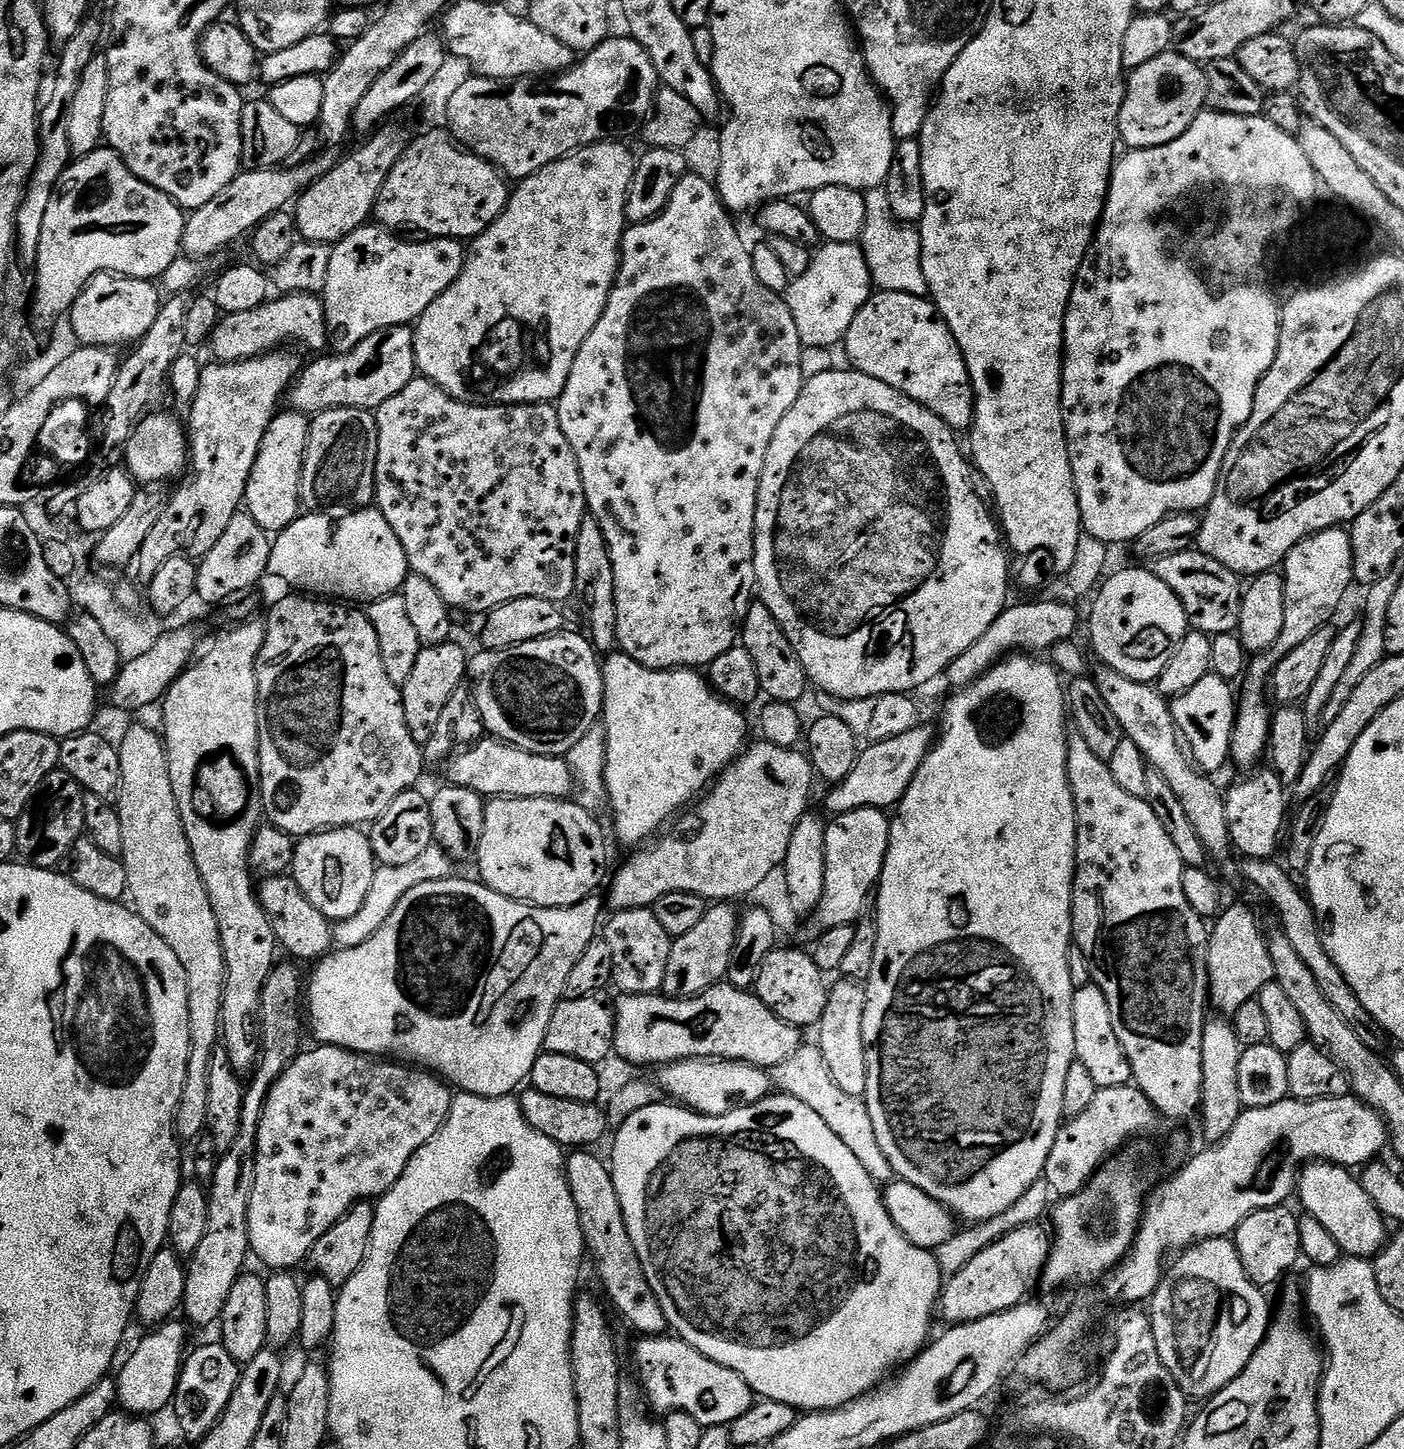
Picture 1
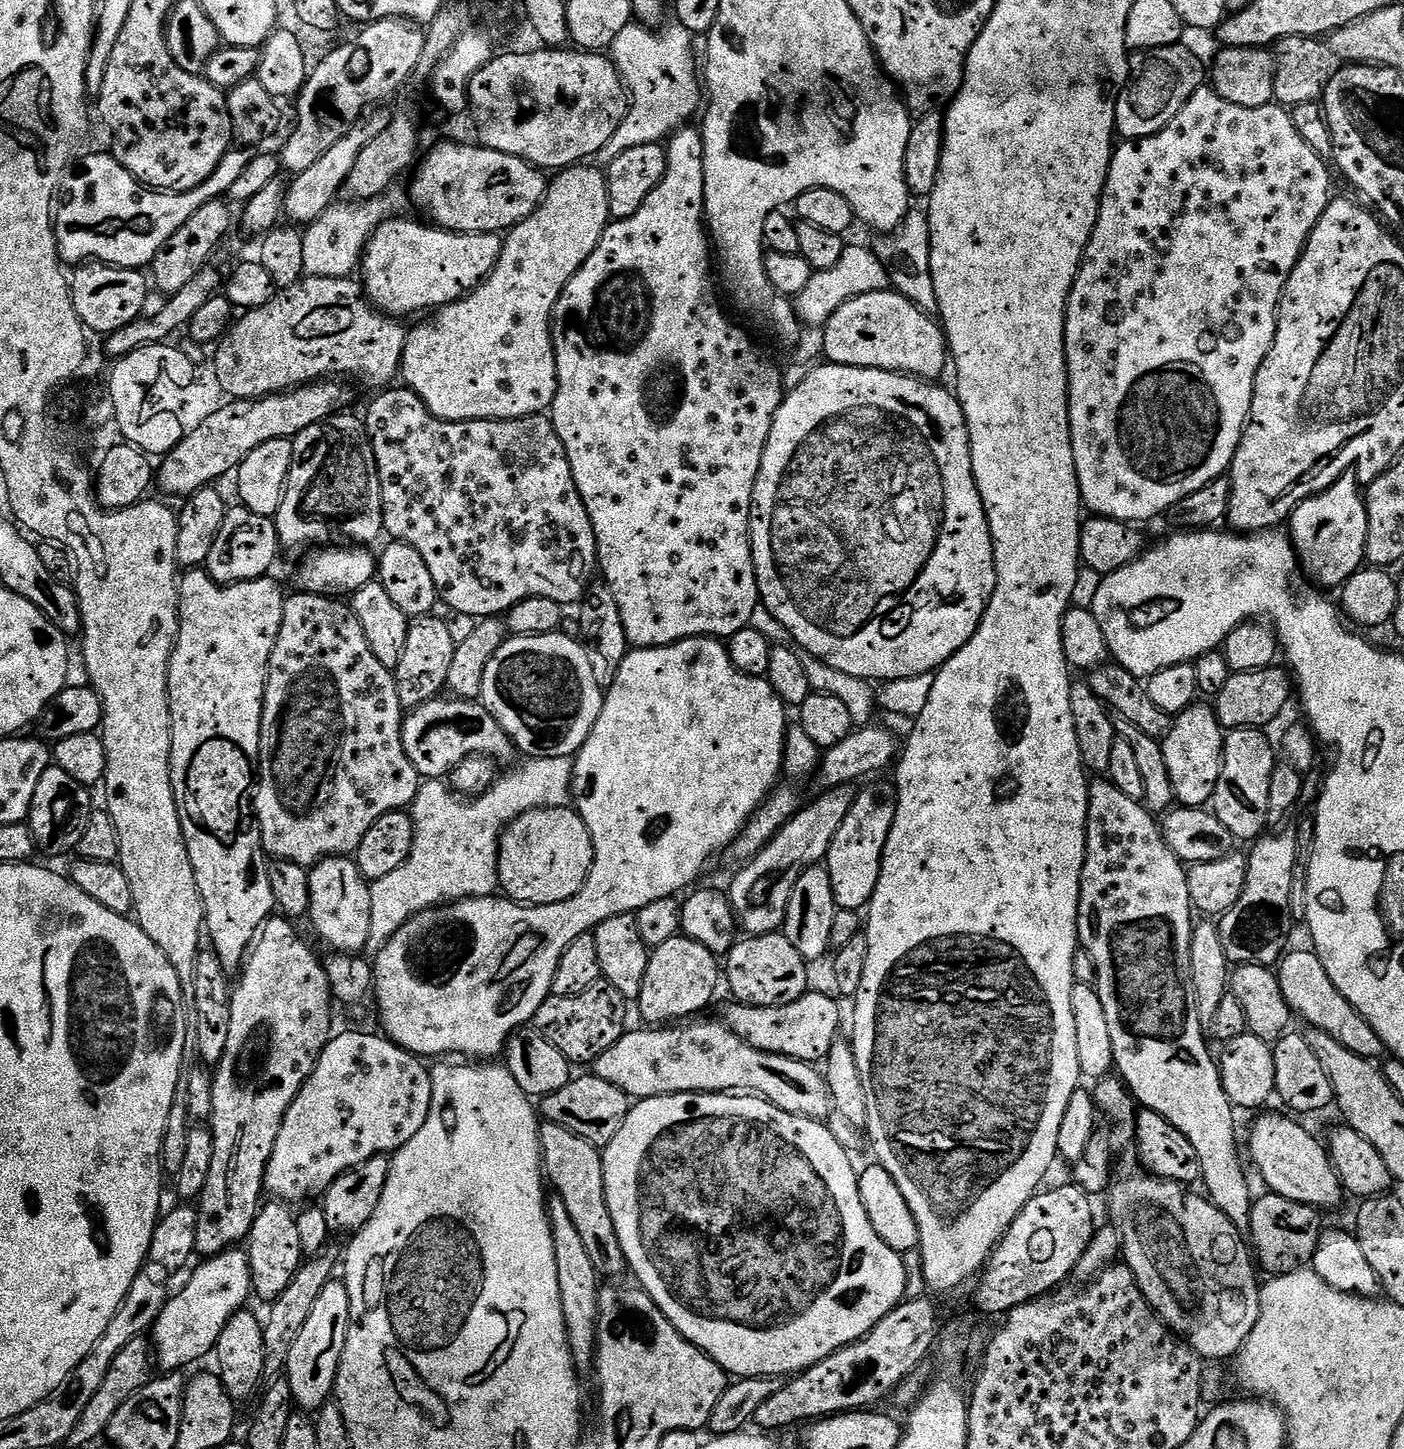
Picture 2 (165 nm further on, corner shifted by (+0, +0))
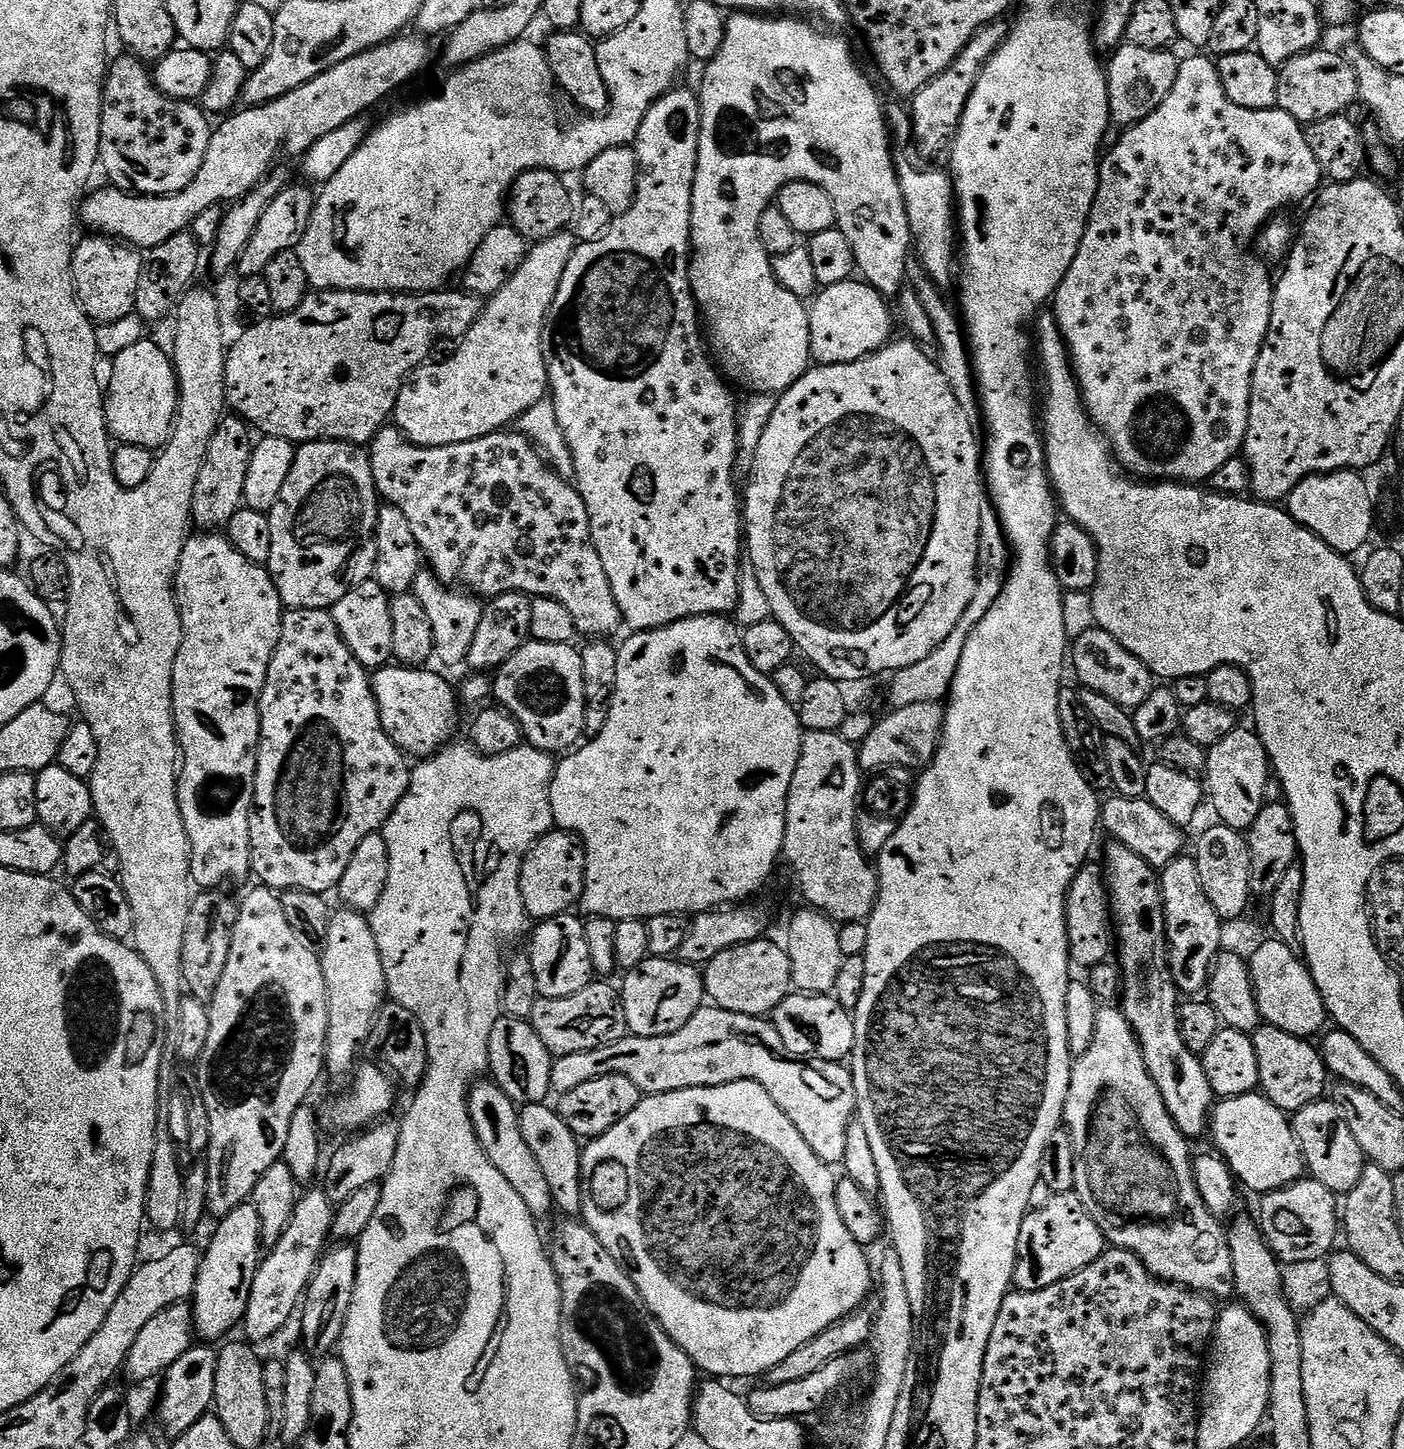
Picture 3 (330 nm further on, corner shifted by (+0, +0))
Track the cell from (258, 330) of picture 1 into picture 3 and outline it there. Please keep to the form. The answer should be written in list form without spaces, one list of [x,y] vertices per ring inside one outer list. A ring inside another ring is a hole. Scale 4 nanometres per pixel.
[[[312,290],[293,312],[281,312],[267,318],[257,319],[236,341],[231,341],[224,358],[224,399],[227,407],[241,420],[247,420],[257,433],[286,438],[291,444],[309,444],[315,440],[345,440],[347,444],[371,445],[372,439],[393,419],[398,394],[405,380],[429,359],[440,339],[459,341],[472,329],[482,314],[481,297],[467,290],[448,292],[337,292],[335,290]]]

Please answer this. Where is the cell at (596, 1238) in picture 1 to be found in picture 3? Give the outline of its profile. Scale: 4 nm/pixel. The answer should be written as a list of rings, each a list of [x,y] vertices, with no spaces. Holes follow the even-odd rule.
[[[548,1102],[523,1105],[520,1108],[520,1125],[522,1126],[522,1138],[526,1138],[550,1186],[553,1205],[559,1211],[561,1208],[565,1217],[579,1217],[581,1215],[580,1199],[582,1198],[581,1141],[570,1130],[570,1126],[562,1122],[555,1107]]]

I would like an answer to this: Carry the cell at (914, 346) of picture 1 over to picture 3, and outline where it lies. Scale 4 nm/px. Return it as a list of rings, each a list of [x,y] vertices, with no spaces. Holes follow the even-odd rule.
[[[860,278],[838,282],[829,288],[821,287],[808,308],[811,359],[817,365],[849,364],[855,360],[861,360],[863,356],[870,356],[878,349],[884,347],[894,336],[894,333],[892,333],[894,312],[891,307],[888,309],[888,304],[889,301],[881,292],[874,290]]]

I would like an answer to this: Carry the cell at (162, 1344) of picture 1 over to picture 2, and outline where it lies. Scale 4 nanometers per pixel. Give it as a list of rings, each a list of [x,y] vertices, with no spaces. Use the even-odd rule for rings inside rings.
[[[229,1250],[217,1256],[209,1256],[196,1269],[191,1269],[192,1277],[184,1284],[180,1293],[173,1295],[166,1302],[162,1314],[158,1314],[155,1324],[150,1329],[150,1339],[154,1349],[154,1360],[164,1367],[168,1374],[176,1374],[180,1368],[188,1368],[196,1364],[204,1355],[211,1353],[216,1347],[222,1330],[226,1330],[226,1322],[253,1295],[252,1271],[247,1251]]]

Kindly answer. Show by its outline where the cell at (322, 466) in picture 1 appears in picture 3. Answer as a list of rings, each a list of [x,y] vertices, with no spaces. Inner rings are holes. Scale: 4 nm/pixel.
[[[315,440],[297,447],[294,466],[282,485],[282,494],[267,513],[270,522],[268,572],[285,609],[331,609],[354,586],[373,579],[376,570],[376,519],[382,501],[376,491],[367,451],[345,440]]]

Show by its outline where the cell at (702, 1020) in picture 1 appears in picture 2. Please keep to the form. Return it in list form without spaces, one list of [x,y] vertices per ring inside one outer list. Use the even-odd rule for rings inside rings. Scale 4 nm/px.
[[[809,990],[802,998],[786,1006],[759,1008],[739,1002],[729,1003],[722,1015],[722,1023],[731,1032],[738,1034],[750,1046],[763,1052],[789,1056],[805,1062],[827,1061],[830,1050],[836,1045],[840,1032],[840,1008],[836,1005],[835,995]]]

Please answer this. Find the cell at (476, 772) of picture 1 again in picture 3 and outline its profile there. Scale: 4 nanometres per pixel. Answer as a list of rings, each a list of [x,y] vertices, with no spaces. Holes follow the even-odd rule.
[[[385,666],[371,673],[382,730],[409,757],[435,756],[441,748],[453,743],[452,735],[460,724],[462,704],[457,689],[451,688],[438,673],[428,670],[424,666]]]

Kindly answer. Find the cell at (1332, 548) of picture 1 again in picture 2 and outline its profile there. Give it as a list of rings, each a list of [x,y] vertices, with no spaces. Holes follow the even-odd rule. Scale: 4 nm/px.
[[[1349,474],[1338,478],[1325,492],[1302,501],[1291,514],[1290,539],[1296,548],[1299,567],[1321,589],[1339,589],[1349,578],[1365,563],[1364,551],[1366,550],[1366,530],[1368,529],[1368,515],[1364,505],[1361,485],[1355,475]]]

